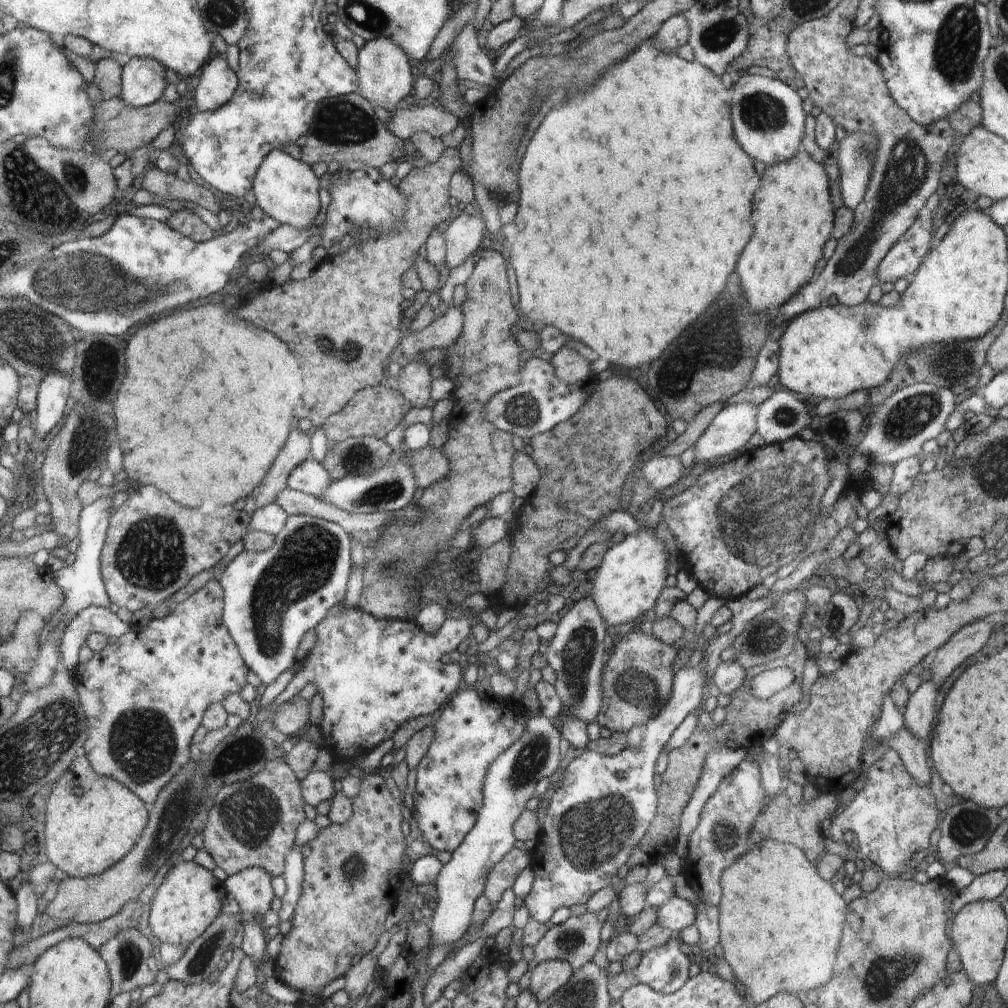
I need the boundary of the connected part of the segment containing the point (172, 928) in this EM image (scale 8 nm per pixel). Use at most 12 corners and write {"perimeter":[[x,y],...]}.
{"perimeter":[[194,861],[167,872],[150,906],[162,943],[191,943],[227,887]]}

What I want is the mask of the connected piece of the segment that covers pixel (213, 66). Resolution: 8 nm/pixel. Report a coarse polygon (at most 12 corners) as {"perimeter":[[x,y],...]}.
{"perimeter":[[226,52],[202,68],[194,100],[198,111],[218,111],[239,88]]}

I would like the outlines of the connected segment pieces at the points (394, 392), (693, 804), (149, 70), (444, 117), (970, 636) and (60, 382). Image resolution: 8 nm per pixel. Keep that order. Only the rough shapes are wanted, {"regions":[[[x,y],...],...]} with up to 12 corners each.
{"regions":[[[366,387],[322,425],[327,438],[383,439],[413,407]],[[714,749],[688,806],[682,812],[678,844],[683,863],[706,801],[746,758],[749,749]],[[150,57],[124,59],[121,96],[133,107],[162,98],[166,68]],[[438,105],[391,113],[384,124],[404,140],[414,132],[441,137],[455,130],[459,115]],[[978,619],[930,657],[931,678],[944,680],[985,646],[992,625]],[[50,371],[39,384],[36,434],[50,438],[64,416],[70,376]]]}

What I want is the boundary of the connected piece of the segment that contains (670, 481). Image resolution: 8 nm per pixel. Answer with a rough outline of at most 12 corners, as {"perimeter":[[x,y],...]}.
{"perimeter":[[679,457],[642,463],[640,481],[656,490],[676,485],[684,473]]}

